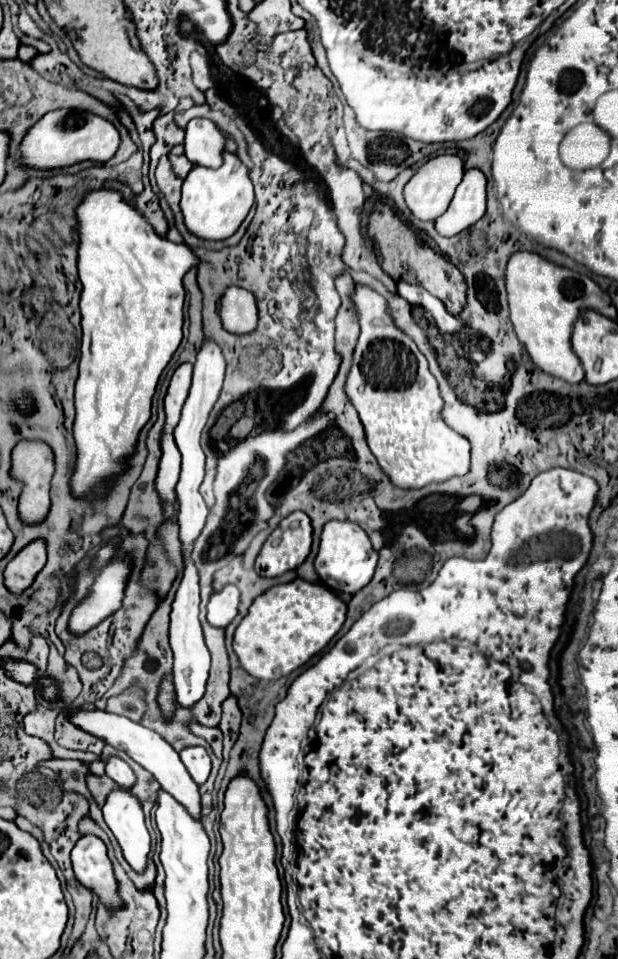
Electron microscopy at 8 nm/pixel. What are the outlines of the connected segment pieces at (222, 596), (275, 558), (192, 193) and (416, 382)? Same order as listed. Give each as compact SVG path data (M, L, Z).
M227 584L221 592L213 594L207 604L207 622L215 628L225 628L237 616L239 608L239 588Z
M291 512L265 540L255 570L261 576L281 576L297 570L311 552L311 520L305 512Z
M229 150L223 152L223 164L219 168L193 166L183 182L181 210L187 228L207 240L225 240L239 224L245 220L253 206L253 182L249 178L249 168Z
M355 286L361 334L347 378L347 394L365 426L367 442L379 466L399 488L417 490L433 482L465 476L471 470L471 444L441 418L443 400L437 380L415 342L395 328L385 300L367 286Z

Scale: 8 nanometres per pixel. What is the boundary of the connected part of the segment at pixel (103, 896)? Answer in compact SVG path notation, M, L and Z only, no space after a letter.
M83 834L71 850L71 864L77 880L111 914L115 914L123 906L119 896L119 882L115 878L113 864L101 838L93 834Z

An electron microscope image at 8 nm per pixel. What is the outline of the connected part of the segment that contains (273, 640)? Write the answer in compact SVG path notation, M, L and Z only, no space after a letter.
M295 578L289 584L279 584L263 592L255 598L255 602L249 608L249 614L241 620L241 624L235 630L233 636L233 650L241 662L241 666L259 680L277 680L281 676L291 674L299 666L303 666L311 656L321 652L325 644L341 630L345 622L347 606L325 586L307 582L303 578Z

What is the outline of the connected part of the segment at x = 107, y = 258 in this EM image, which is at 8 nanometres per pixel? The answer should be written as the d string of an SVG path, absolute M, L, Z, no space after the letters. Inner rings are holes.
M87 188L75 206L77 218L77 270L83 284L81 290L81 352L79 378L75 386L75 422L73 434L77 444L75 470L69 480L75 500L95 502L105 498L113 482L129 468L129 458L135 454L141 428L151 418L151 398L157 382L171 356L183 338L183 276L197 264L195 254L183 246L161 238L149 220L131 206L115 188Z

